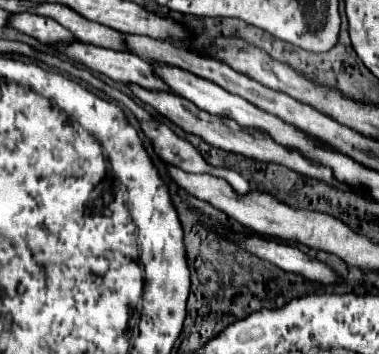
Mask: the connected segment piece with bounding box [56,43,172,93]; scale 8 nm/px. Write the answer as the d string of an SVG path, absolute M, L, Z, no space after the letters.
M74 43L74 47L62 47L56 45L60 51L64 51L68 57L84 63L88 69L108 75L114 81L140 85L148 91L170 91L166 83L154 73L152 65L144 59L138 59L130 53L116 53L104 47L94 47L88 43Z

